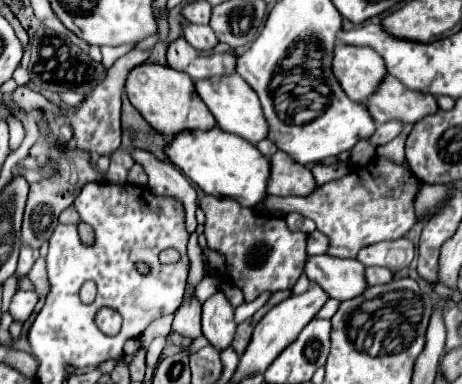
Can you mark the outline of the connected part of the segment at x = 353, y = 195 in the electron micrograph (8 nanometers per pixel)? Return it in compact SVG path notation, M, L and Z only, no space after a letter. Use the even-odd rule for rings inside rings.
M376 156L364 166L354 166L346 176L320 186L308 196L266 196L262 206L270 212L298 212L316 222L316 228L328 236L330 248L326 254L336 258L356 258L358 250L376 242L396 240L408 234L416 224L414 200L422 182L412 174L408 162L392 162Z

